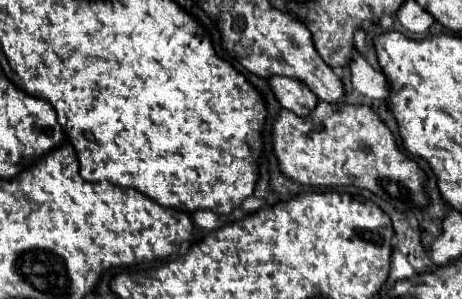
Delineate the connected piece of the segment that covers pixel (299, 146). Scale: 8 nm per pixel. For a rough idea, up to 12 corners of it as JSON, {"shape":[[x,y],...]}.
{"shape":[[369,106],[281,110],[273,148],[305,186],[355,186],[399,212],[427,174]]}

